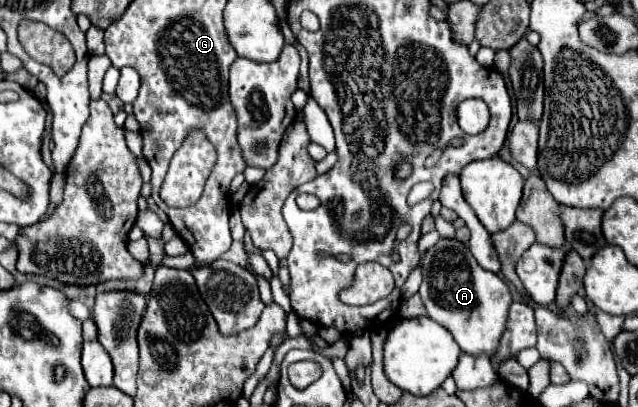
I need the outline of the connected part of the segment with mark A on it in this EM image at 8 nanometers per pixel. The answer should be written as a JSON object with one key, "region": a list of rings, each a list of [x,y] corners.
{"region":[[[456,237],[438,239],[438,243],[424,253],[420,267],[424,277],[420,297],[428,317],[446,327],[464,353],[492,355],[506,327],[508,307],[512,303],[508,285],[498,275],[484,271],[476,263],[468,245],[460,243]]]}

